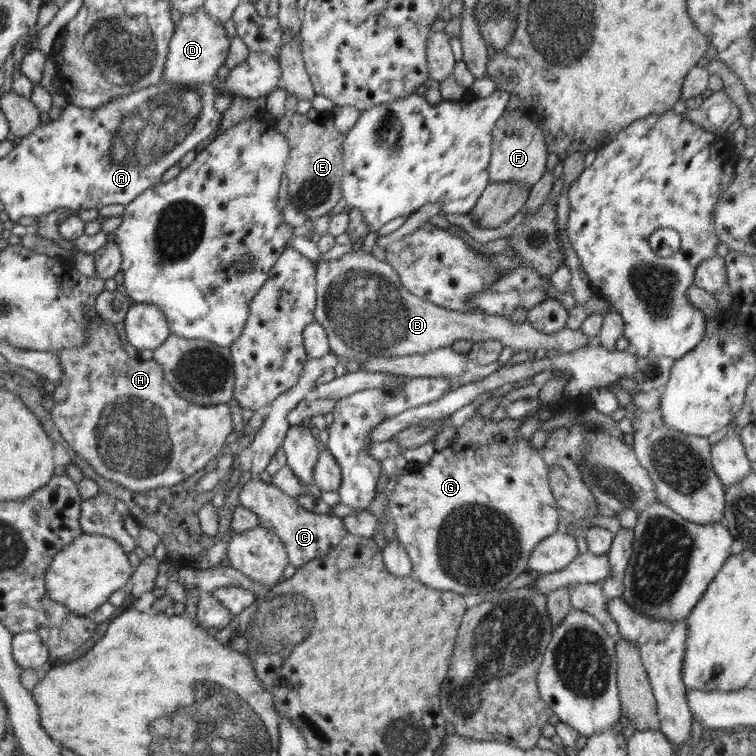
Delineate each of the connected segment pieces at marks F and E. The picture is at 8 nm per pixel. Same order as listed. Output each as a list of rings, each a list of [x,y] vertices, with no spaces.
[[[504,111],[491,135],[493,145],[488,167],[491,182],[518,181],[530,190],[545,173],[546,158],[549,154],[541,128],[534,121],[523,117],[520,112],[515,114],[512,111]]]
[[[295,112],[292,116],[290,128],[284,133],[284,136],[287,138],[290,147],[285,166],[285,175],[288,179],[288,199],[291,200],[291,204],[298,212],[302,212],[315,221],[318,217],[329,214],[332,208],[338,204],[338,200],[342,198],[341,182],[345,165],[342,145],[345,134],[333,125],[330,112],[320,112],[320,116],[316,120],[310,119],[307,113]]]

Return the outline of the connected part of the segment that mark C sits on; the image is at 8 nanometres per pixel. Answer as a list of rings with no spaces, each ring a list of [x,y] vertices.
[[[258,478],[244,484],[240,491],[240,505],[257,514],[259,526],[278,535],[284,543],[290,565],[296,569],[308,564],[310,559],[320,558],[329,553],[349,533],[341,518],[330,514],[308,512],[296,502],[296,497],[287,496],[277,486]]]

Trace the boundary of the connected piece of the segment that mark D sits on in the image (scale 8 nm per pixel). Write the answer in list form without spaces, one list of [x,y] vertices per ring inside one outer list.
[[[202,7],[198,8],[194,14],[183,14],[182,18],[176,22],[176,32],[168,45],[162,81],[191,87],[200,86],[202,83],[212,83],[229,51],[231,40],[224,26],[207,16]]]

